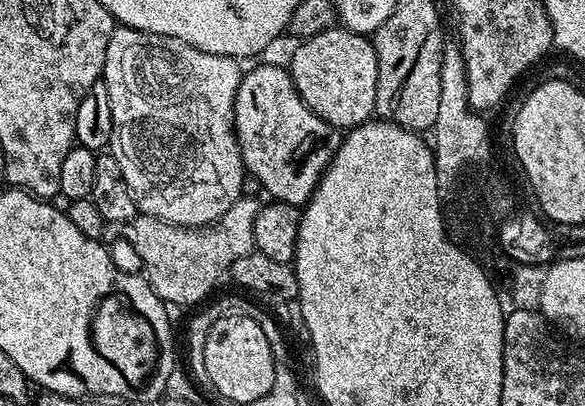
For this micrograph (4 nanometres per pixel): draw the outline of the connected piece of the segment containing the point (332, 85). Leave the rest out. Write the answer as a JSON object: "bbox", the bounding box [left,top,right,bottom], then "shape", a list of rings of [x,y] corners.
{"bbox":[287,26,377,130],"shape":[[[334,26],[323,30],[323,34],[315,34],[311,38],[300,41],[296,45],[293,57],[287,63],[289,76],[295,82],[295,90],[299,98],[323,122],[332,128],[348,130],[358,128],[376,113],[375,86],[377,85],[377,55],[373,49],[372,39],[360,32],[351,32],[344,26]]]}

